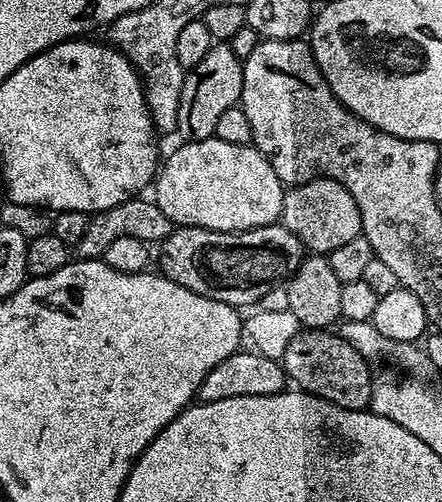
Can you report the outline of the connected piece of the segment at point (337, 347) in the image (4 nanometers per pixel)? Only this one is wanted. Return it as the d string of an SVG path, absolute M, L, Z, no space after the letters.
M305 329L291 339L283 358L285 375L298 390L327 399L335 407L369 409L375 376L369 370L370 362L359 349L351 347L341 338L340 332L329 329Z

